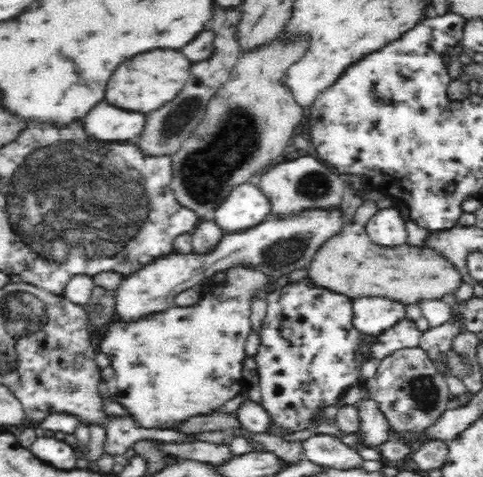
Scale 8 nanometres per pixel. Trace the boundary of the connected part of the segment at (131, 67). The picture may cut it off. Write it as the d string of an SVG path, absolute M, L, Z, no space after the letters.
M159 48L133 56L131 60L125 60L111 76L111 82L107 84L107 102L133 112L153 112L179 94L183 84L189 80L189 70L191 60L181 50Z

